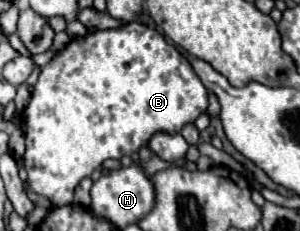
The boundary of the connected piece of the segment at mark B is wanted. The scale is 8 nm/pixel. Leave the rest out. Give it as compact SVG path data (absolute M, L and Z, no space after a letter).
M131 21L127 23L125 27L121 29L111 29L111 31L97 31L97 33L91 33L91 35L85 35L81 39L73 39L63 51L59 51L59 55L43 67L35 87L33 87L33 93L31 93L31 101L29 105L25 107L23 115L25 115L25 123L23 123L23 131L25 131L25 143L27 143L27 149L25 149L25 155L23 155L23 163L25 163L25 169L29 173L29 187L37 193L37 195L43 195L51 201L53 207L63 207L63 205L69 205L73 203L73 191L75 187L79 185L81 179L89 177L97 167L101 167L101 163L105 159L119 159L119 157L129 157L131 153L139 151L139 147L147 145L149 137L157 131L167 131L167 133L179 133L179 129L187 123L193 123L203 111L207 109L207 89L205 85L199 81L199 77L195 75L195 71L191 69L189 61L179 53L177 47L173 47L171 43L165 41L165 37L157 31L157 29L151 29L139 21Z

